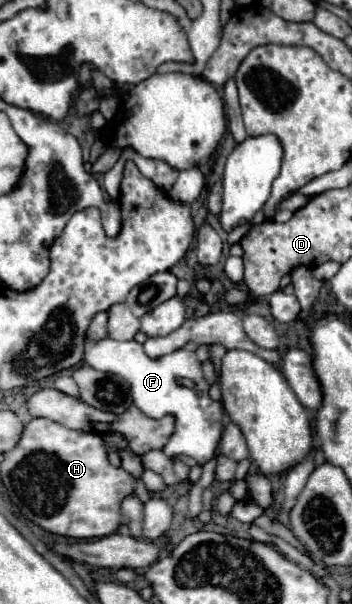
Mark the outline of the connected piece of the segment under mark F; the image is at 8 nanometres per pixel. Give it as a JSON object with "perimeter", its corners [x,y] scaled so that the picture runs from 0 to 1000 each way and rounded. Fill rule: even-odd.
{"perimeter":[[[295,558],[284,565],[244,561],[239,565],[239,601],[267,608],[273,614],[324,618],[341,621],[369,634],[369,651],[381,661],[381,671],[426,694],[460,694],[466,687],[494,687],[500,710],[483,730],[466,737],[466,750],[477,757],[500,753],[534,753],[551,757],[568,770],[580,770],[591,760],[614,753],[625,717],[631,717],[631,687],[636,677],[625,664],[597,661],[591,654],[591,631],[580,627],[574,604],[557,591],[557,584],[506,578],[494,584],[460,588],[449,594],[432,594],[409,584],[409,575],[369,561],[369,565],[324,565],[313,558]],[[511,627],[551,631],[551,641],[511,637]]]}

